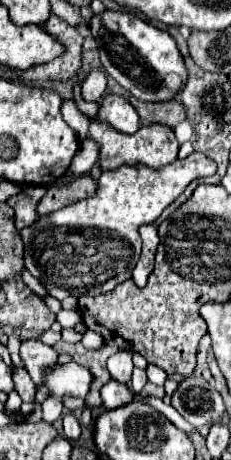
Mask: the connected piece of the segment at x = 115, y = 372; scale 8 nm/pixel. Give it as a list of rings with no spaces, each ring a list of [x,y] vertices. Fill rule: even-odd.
[[[123,350],[119,354],[113,354],[109,360],[107,360],[107,368],[111,372],[111,376],[117,380],[117,382],[129,382],[131,380],[131,372],[133,372],[133,360],[131,360],[131,352],[129,350]]]

